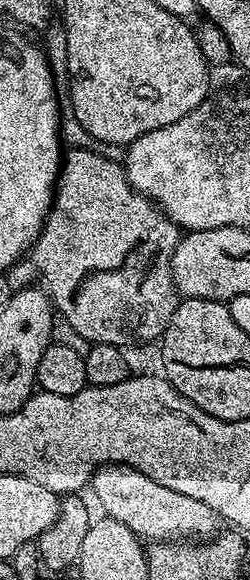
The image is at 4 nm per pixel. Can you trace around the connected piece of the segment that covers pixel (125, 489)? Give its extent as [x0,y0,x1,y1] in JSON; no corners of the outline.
[91,465,222,541]

